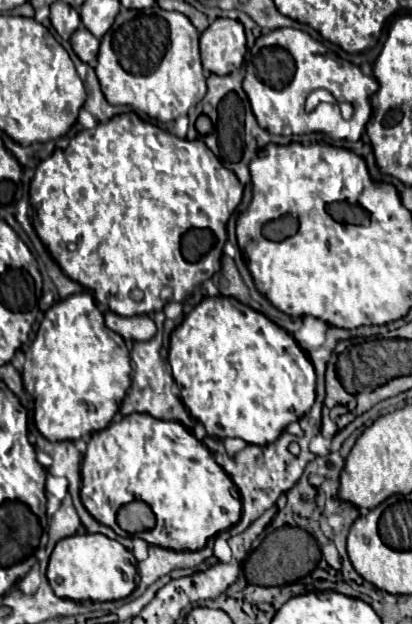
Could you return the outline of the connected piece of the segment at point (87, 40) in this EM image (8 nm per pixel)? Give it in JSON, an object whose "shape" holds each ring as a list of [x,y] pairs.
{"shape":[[[80,26],[80,28],[72,34],[70,44],[72,44],[72,50],[76,52],[76,56],[78,56],[82,62],[94,64],[100,42],[98,42],[98,38],[94,38],[84,26]]]}

